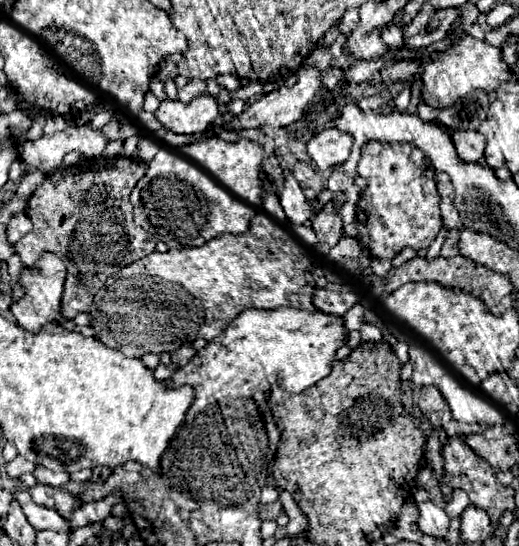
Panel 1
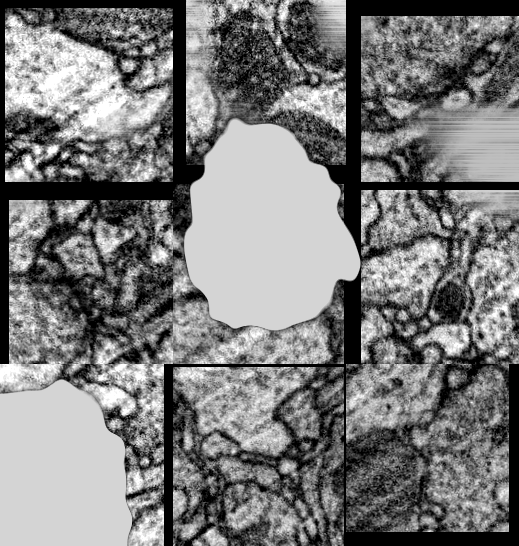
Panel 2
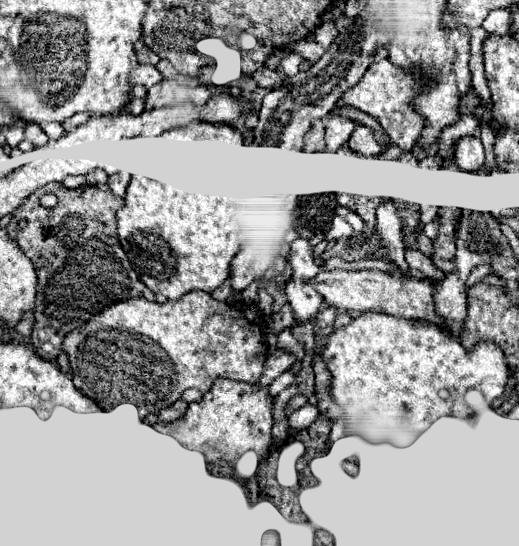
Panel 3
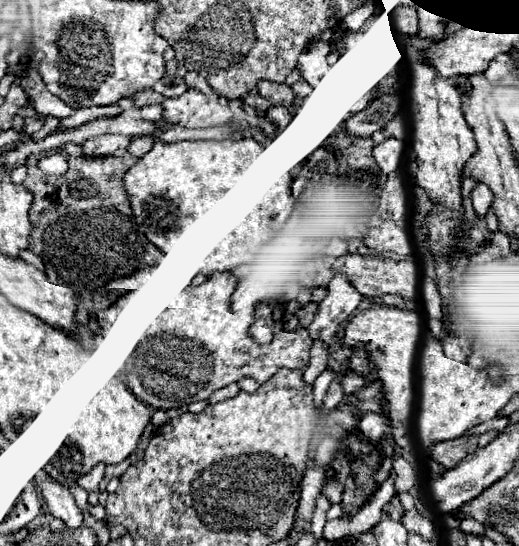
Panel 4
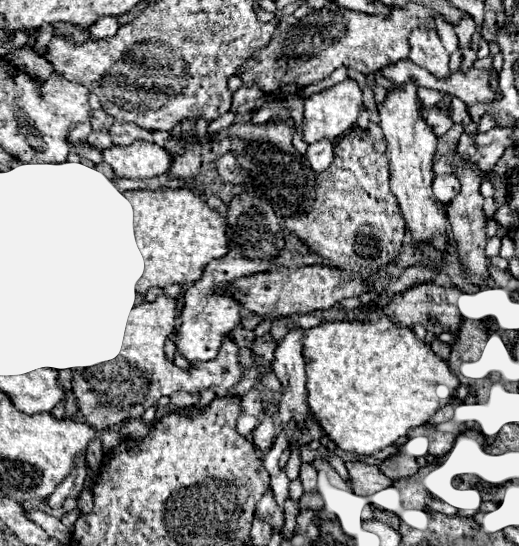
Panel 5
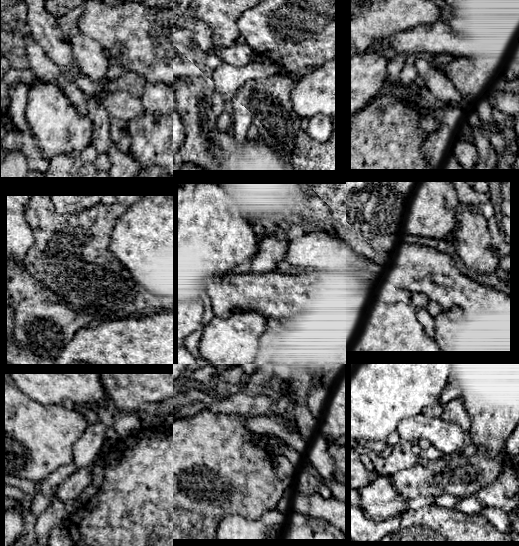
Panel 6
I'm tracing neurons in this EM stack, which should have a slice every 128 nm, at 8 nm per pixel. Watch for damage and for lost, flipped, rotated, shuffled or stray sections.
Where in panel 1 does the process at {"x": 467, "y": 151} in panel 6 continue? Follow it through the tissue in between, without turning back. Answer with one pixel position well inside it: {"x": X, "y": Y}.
{"x": 469, "y": 147}

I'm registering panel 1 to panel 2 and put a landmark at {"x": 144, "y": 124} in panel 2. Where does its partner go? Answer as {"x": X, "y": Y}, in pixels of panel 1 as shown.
{"x": 143, "y": 451}

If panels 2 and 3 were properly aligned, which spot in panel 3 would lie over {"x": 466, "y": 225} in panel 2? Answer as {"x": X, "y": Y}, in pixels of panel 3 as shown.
{"x": 498, "y": 31}

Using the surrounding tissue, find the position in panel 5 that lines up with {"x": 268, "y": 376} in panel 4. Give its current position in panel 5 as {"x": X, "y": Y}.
{"x": 219, "y": 387}

